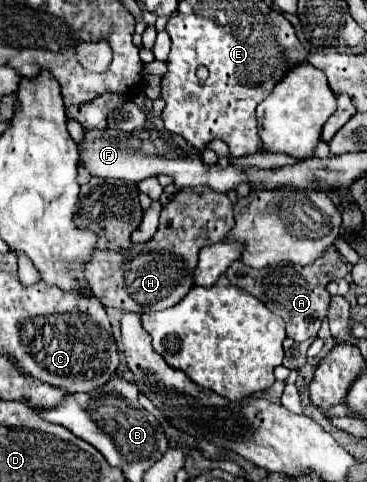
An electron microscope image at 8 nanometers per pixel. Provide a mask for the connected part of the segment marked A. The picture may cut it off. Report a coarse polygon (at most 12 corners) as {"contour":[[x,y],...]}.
{"contour":[[335,246],[307,264],[255,270],[237,260],[233,286],[281,316],[295,342],[317,336],[347,274]]}

